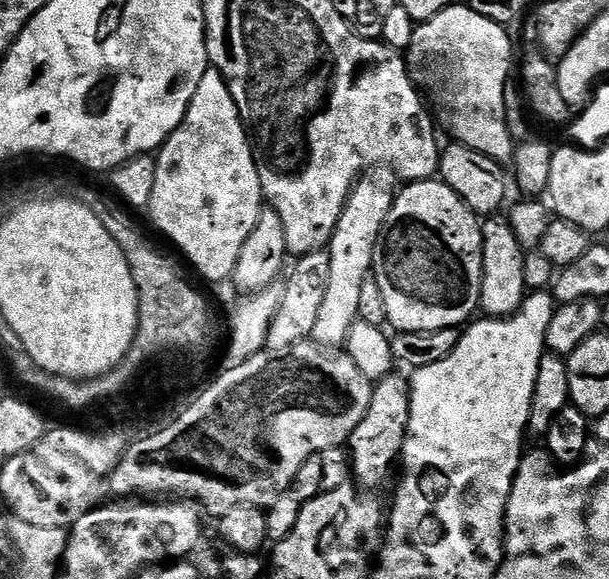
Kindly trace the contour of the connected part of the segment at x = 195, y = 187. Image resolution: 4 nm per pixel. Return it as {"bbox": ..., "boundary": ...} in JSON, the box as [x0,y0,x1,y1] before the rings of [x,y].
{"bbox":[147,69,265,283],"boundary":[[[214,69],[205,71],[198,89],[188,106],[188,112],[178,125],[176,132],[169,137],[155,156],[156,173],[154,175],[154,193],[147,210],[152,211],[156,227],[196,266],[196,271],[212,283],[231,280],[238,253],[246,245],[246,237],[254,233],[258,217],[265,206],[264,190],[254,165],[252,147],[248,144],[248,135],[234,105],[234,97],[226,81]]]}

